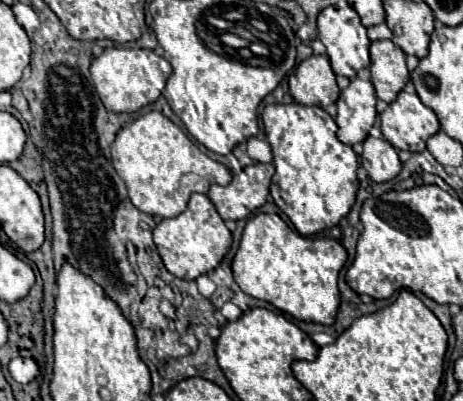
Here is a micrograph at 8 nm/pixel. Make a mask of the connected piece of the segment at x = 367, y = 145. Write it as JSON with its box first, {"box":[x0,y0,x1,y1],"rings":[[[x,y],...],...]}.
{"box":[361,136,401,182],"rings":[[[367,136],[363,142],[361,166],[367,170],[373,182],[387,182],[401,172],[397,150],[385,138]]]}

